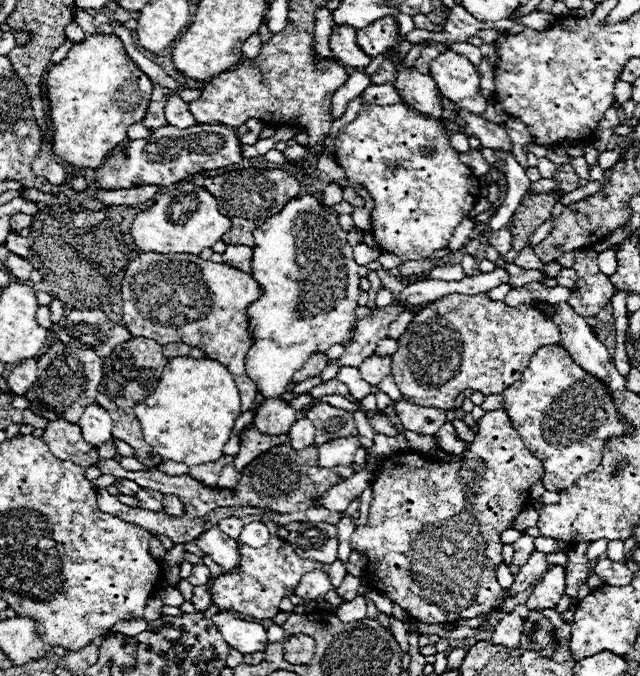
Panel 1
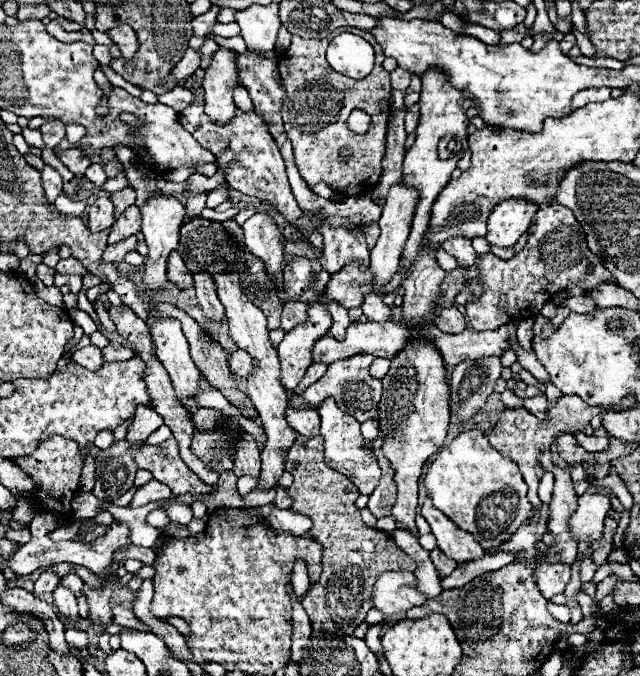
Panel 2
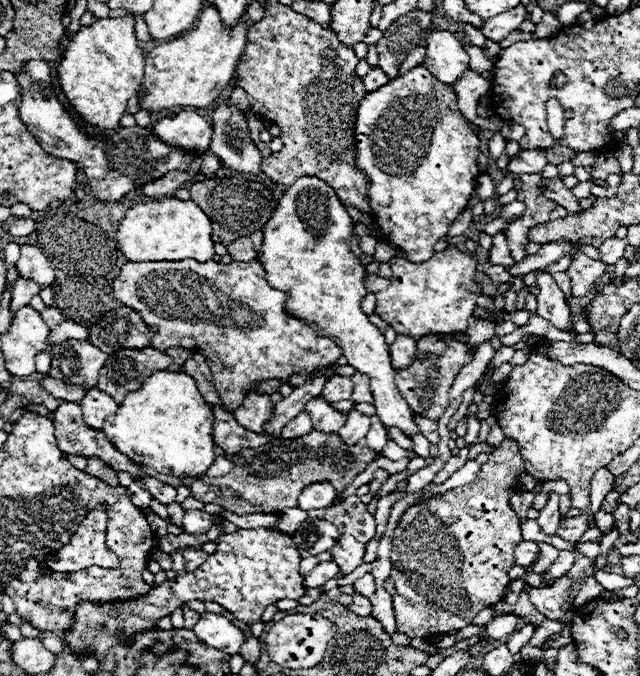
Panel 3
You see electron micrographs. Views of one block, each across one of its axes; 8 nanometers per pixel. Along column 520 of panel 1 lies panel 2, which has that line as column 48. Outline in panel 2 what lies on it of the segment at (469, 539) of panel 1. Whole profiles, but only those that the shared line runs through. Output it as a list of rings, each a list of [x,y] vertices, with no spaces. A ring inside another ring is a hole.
[[[54,436],[46,442],[42,442],[32,456],[16,460],[16,464],[34,478],[38,500],[44,506],[46,512],[66,514],[66,518],[72,516],[70,514],[72,512],[70,504],[72,504],[74,494],[78,492],[78,478],[80,478],[80,472],[82,472],[82,456],[78,452],[76,442],[66,440],[62,436]]]

